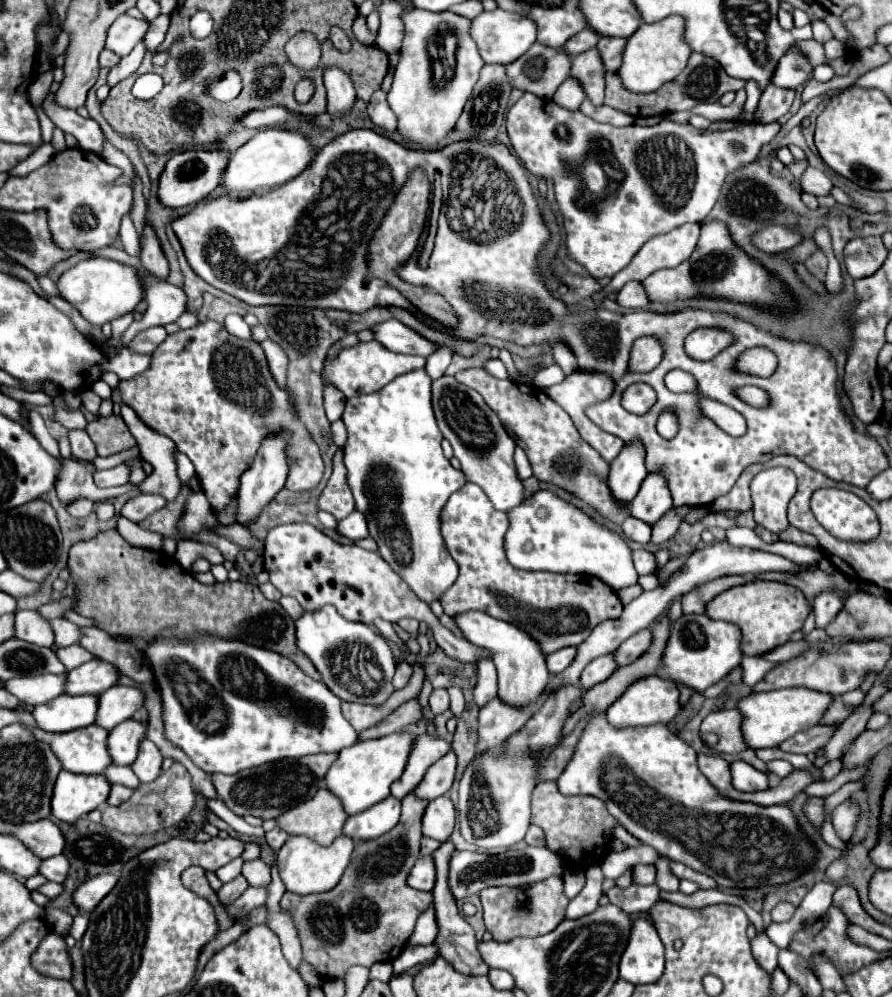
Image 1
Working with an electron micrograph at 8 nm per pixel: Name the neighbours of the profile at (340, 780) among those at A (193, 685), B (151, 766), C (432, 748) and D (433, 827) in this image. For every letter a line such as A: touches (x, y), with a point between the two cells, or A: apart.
A: touches (347, 746)
B: apart
C: touches (405, 765)
D: apart

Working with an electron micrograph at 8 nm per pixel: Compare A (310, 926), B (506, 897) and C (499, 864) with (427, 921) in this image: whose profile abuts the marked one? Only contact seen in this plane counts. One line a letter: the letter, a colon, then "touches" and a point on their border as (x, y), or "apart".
A: touches (416, 922)
B: apart
C: apart

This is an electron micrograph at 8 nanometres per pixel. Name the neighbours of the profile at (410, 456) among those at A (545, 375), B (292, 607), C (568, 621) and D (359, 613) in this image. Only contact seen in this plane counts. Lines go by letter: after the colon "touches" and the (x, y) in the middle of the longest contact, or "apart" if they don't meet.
A: apart
B: apart
C: touches (445, 543)
D: touches (401, 578)

